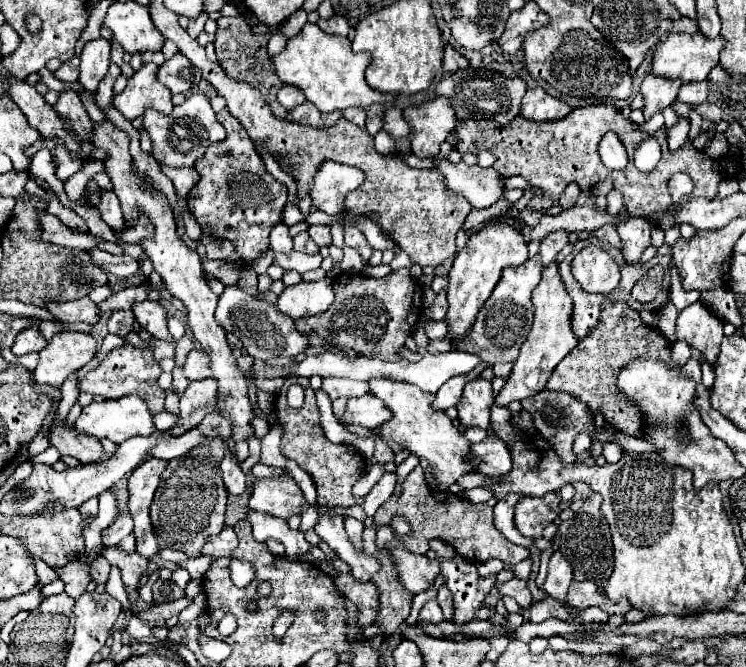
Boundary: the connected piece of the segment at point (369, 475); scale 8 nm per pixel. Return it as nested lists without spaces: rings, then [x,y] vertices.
[[[376,464],[368,467],[368,470],[362,475],[362,478],[360,478],[352,488],[354,497],[356,497],[356,499],[365,497],[384,473],[384,465]]]

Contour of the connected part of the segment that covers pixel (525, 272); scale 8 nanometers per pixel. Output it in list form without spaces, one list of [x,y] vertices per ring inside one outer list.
[[[538,255],[528,259],[526,263],[522,263],[518,267],[506,267],[502,271],[502,277],[500,277],[498,285],[494,287],[492,295],[488,297],[488,301],[480,309],[468,337],[466,339],[456,339],[452,343],[454,349],[474,353],[474,355],[482,357],[488,365],[514,363],[518,359],[520,345],[524,343],[524,339],[526,339],[526,335],[532,327],[534,307],[530,303],[530,293],[538,285],[540,275],[542,275],[542,263],[540,263]]]

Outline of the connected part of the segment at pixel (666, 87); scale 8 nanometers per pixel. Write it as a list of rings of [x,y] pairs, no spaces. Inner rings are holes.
[[[646,75],[640,87],[640,93],[644,97],[644,119],[650,119],[654,113],[662,113],[668,105],[672,105],[680,85],[682,81],[666,81],[664,77]]]

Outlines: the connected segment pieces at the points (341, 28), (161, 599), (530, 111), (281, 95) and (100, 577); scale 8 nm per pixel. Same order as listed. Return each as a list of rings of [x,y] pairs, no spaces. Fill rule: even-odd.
[[[334,15],[330,19],[320,19],[318,27],[326,33],[332,33],[332,35],[348,35],[350,33],[350,25],[342,15]]]
[[[158,579],[152,589],[154,589],[154,601],[156,601],[156,603],[168,603],[168,601],[186,597],[184,589],[180,589],[172,579],[168,579],[168,581]]]
[[[536,87],[526,91],[522,99],[520,117],[532,119],[532,121],[554,121],[554,119],[566,117],[570,111],[572,111],[570,105],[548,95],[542,87]]]
[[[284,85],[284,87],[278,91],[278,101],[280,101],[282,107],[286,107],[288,111],[292,111],[292,109],[298,107],[300,103],[304,103],[306,97],[304,97],[302,91],[298,91],[298,87],[294,87],[294,85]]]
[[[102,555],[96,557],[96,559],[90,563],[90,567],[92,567],[92,579],[94,579],[94,581],[104,583],[104,581],[108,579],[108,569],[110,569],[110,565],[106,563],[106,559],[104,559]]]

